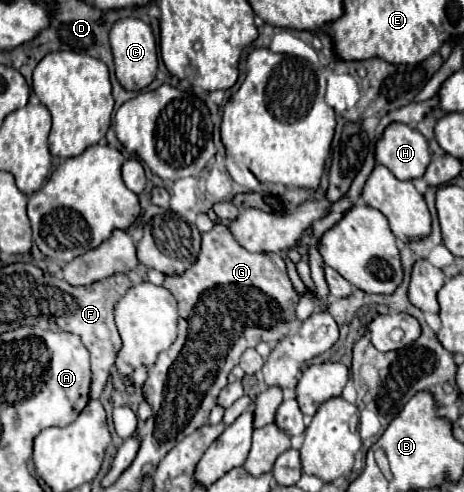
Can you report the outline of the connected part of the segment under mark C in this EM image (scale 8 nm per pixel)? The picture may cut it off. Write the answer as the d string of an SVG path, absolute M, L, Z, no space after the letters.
M140 18L118 20L110 30L110 46L116 64L116 78L126 90L140 92L156 78L156 70L158 70L156 38L152 34L152 28L146 22L142 22Z

